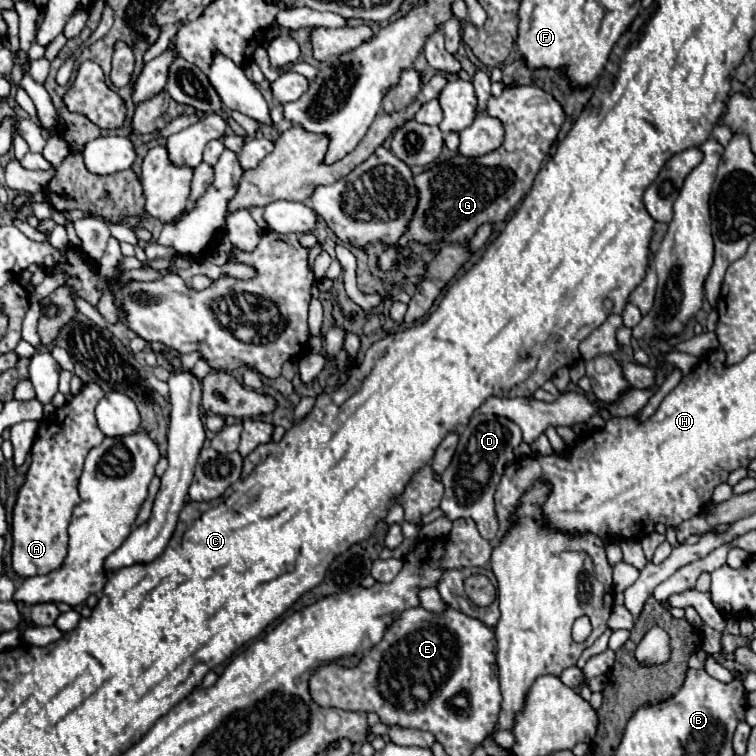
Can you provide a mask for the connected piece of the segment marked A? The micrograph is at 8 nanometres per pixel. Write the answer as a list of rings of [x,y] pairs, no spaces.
[[[84,384],[72,400],[40,422],[38,438],[32,446],[32,464],[14,506],[12,566],[20,576],[30,578],[48,574],[66,558],[68,522],[72,518],[72,510],[80,504],[78,480],[84,458],[104,440],[94,418],[94,408],[102,398],[104,390],[98,384]]]

